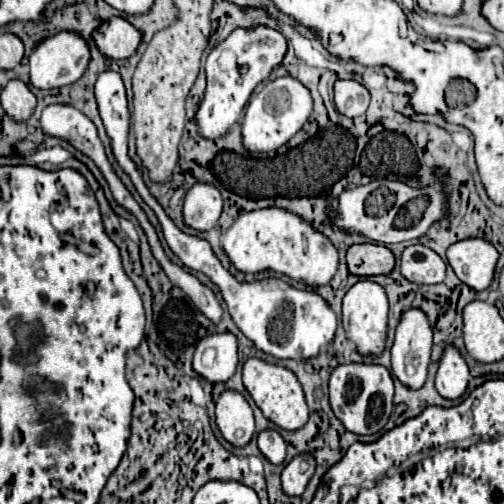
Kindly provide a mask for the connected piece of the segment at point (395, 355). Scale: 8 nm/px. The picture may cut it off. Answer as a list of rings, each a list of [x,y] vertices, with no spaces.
[[[420,308],[402,314],[392,346],[392,372],[408,388],[420,388],[426,382],[432,350],[432,326]]]

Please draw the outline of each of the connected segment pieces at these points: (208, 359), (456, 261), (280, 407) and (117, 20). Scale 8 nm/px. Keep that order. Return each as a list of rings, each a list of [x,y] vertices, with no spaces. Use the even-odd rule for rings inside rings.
[[[230,332],[206,334],[194,352],[192,368],[210,382],[226,382],[238,366],[238,340]]]
[[[464,238],[448,248],[446,258],[464,284],[472,286],[474,290],[484,290],[492,282],[498,250],[488,240]]]
[[[248,358],[244,362],[242,374],[244,374],[246,390],[250,392],[258,408],[264,412],[264,416],[272,420],[276,426],[284,430],[298,430],[308,422],[308,406],[306,406],[304,390],[302,390],[298,376],[292,370],[278,366],[278,364],[270,364],[260,358]]]
[[[114,16],[100,24],[94,40],[106,58],[130,58],[142,42],[142,32],[136,30],[126,18]]]

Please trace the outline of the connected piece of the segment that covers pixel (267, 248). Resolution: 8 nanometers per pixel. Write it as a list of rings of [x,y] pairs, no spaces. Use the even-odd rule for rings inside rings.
[[[278,206],[240,214],[222,236],[222,248],[242,272],[274,270],[312,286],[328,284],[338,268],[336,246],[312,222]]]

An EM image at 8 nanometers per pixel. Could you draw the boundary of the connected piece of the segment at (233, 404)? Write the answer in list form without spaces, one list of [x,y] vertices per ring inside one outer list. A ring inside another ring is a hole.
[[[224,390],[216,402],[216,424],[230,444],[244,446],[254,434],[252,406],[240,392]]]

